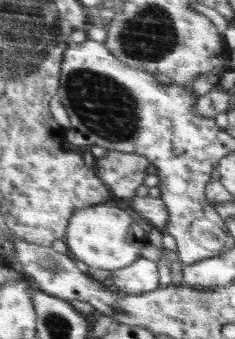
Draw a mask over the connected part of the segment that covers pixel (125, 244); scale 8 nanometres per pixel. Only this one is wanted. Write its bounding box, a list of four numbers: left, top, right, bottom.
[65,201,145,270]

